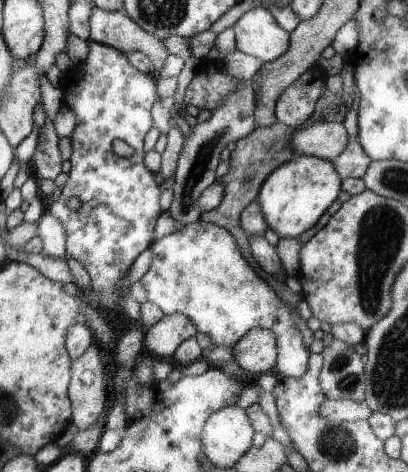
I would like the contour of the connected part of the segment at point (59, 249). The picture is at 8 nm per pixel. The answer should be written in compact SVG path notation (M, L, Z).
M45 208L37 224L37 234L44 242L42 253L65 260L67 252L66 228L62 226L60 220L56 216L52 216L48 208Z

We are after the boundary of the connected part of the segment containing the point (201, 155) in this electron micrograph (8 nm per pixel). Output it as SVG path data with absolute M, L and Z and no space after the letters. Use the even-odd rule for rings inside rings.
M238 81L238 90L218 110L214 110L210 120L204 124L204 130L190 130L190 136L186 136L182 150L179 154L177 169L174 175L173 201L168 209L169 216L183 226L194 223L201 218L202 208L198 206L198 200L205 188L208 188L216 177L216 167L220 162L220 152L225 148L231 148L237 140L248 136L257 126L254 126L255 100L252 81Z

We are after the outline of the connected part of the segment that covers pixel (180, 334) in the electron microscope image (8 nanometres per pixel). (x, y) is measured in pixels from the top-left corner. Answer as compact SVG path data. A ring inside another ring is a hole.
M165 315L156 325L145 330L144 353L153 358L171 359L177 349L197 333L197 326L186 315Z

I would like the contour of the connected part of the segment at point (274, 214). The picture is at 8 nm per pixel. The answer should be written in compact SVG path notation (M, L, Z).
M300 155L272 171L261 184L258 202L264 212L266 224L280 238L296 238L308 228L316 226L320 216L340 194L340 177L334 162L324 158Z

